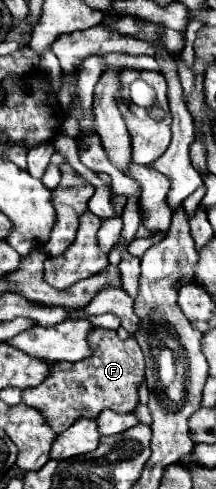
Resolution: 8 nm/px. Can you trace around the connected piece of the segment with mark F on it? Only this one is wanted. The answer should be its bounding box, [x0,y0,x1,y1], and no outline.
[22,328,144,434]

